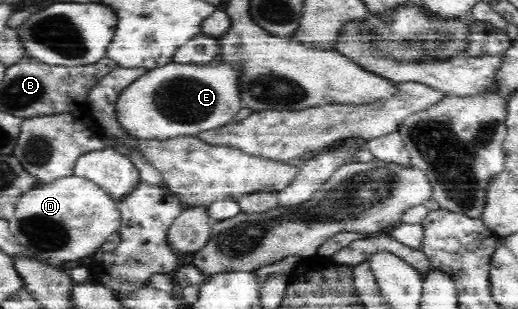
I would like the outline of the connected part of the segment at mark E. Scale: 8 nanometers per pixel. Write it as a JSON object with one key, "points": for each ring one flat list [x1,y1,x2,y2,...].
{"points":[[217,61,207,63,207,65,171,62,147,70,119,94,117,103,115,103,118,125,130,137,139,140,164,140,185,135,196,136,197,133,227,125,243,107,241,94,239,94,241,74,241,69,237,68,237,65,221,64]]}

